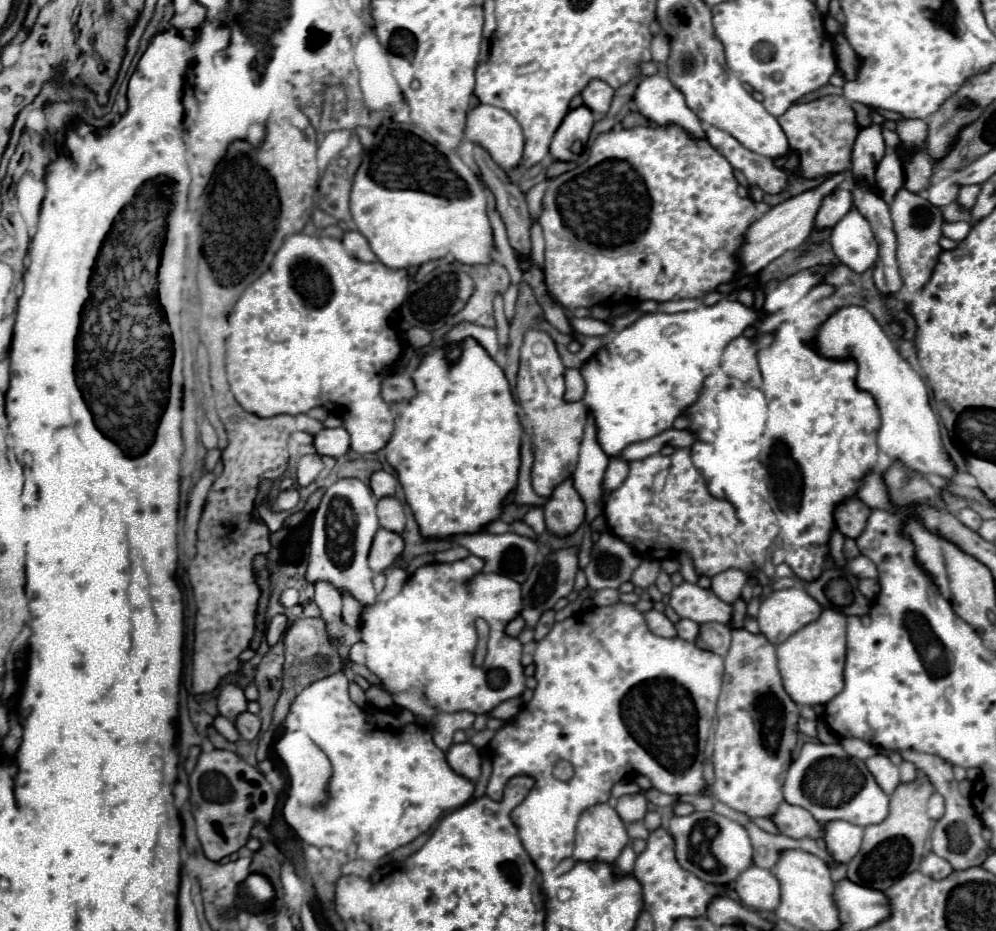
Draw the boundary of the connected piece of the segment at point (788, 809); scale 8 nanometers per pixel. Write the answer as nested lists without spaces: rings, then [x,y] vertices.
[[[786,802],[780,804],[772,822],[780,828],[782,834],[786,834],[790,838],[818,840],[824,836],[824,826],[818,820],[814,820],[814,816],[810,816],[810,812],[806,812],[804,808],[794,808]]]

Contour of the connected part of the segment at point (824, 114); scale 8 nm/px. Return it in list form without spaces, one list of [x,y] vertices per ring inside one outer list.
[[[822,96],[812,102],[794,104],[778,118],[778,122],[784,128],[790,150],[800,158],[798,174],[802,178],[830,176],[852,166],[852,146],[860,128],[856,124],[856,114],[844,96]]]

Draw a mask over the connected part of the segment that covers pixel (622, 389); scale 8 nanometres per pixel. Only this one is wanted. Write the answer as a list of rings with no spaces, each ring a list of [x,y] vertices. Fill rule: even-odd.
[[[816,266],[816,268],[802,270],[786,280],[782,280],[782,284],[778,284],[774,290],[770,290],[766,294],[766,302],[764,302],[762,310],[748,308],[748,306],[740,304],[738,300],[736,302],[720,300],[714,306],[702,306],[698,310],[686,310],[686,312],[676,312],[676,314],[664,314],[664,312],[646,314],[646,316],[638,318],[632,326],[616,332],[612,342],[606,344],[604,348],[600,348],[586,362],[586,366],[582,366],[582,374],[586,380],[584,402],[586,402],[586,408],[590,408],[590,412],[594,412],[594,416],[596,416],[598,442],[600,442],[602,450],[608,456],[618,456],[628,444],[648,440],[648,438],[668,430],[674,424],[674,420],[698,400],[704,380],[712,374],[714,368],[720,366],[722,352],[724,352],[726,344],[730,344],[730,340],[742,336],[742,332],[748,326],[758,324],[762,320],[762,316],[774,314],[784,304],[788,304],[788,302],[794,304],[800,298],[804,298],[812,286],[822,282],[826,272],[828,272],[828,268]]]

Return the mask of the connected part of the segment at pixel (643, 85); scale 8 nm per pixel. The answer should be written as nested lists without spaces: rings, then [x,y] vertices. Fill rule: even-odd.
[[[660,74],[644,76],[640,80],[634,94],[634,102],[638,110],[658,126],[674,124],[694,140],[706,136],[700,118],[686,106],[682,92],[678,92],[668,82],[668,78]]]

